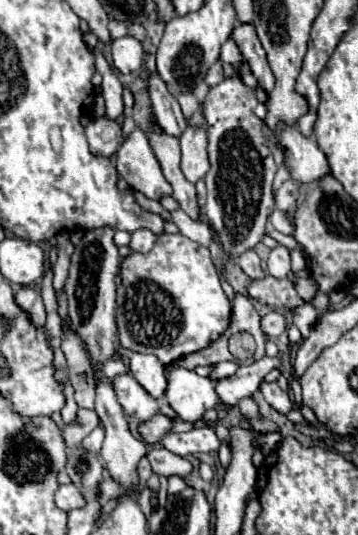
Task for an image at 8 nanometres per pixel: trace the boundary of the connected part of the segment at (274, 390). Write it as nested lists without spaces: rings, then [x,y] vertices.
[[[263,381],[261,393],[265,395],[265,399],[267,399],[279,413],[289,413],[289,411],[293,409],[293,403],[291,403],[287,391],[283,391],[277,383],[267,383],[267,381]]]

